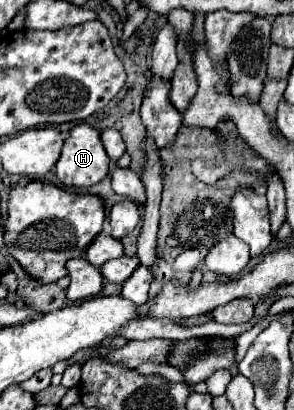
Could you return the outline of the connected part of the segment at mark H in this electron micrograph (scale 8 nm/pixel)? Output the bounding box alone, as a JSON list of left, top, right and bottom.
[56,123,110,187]

